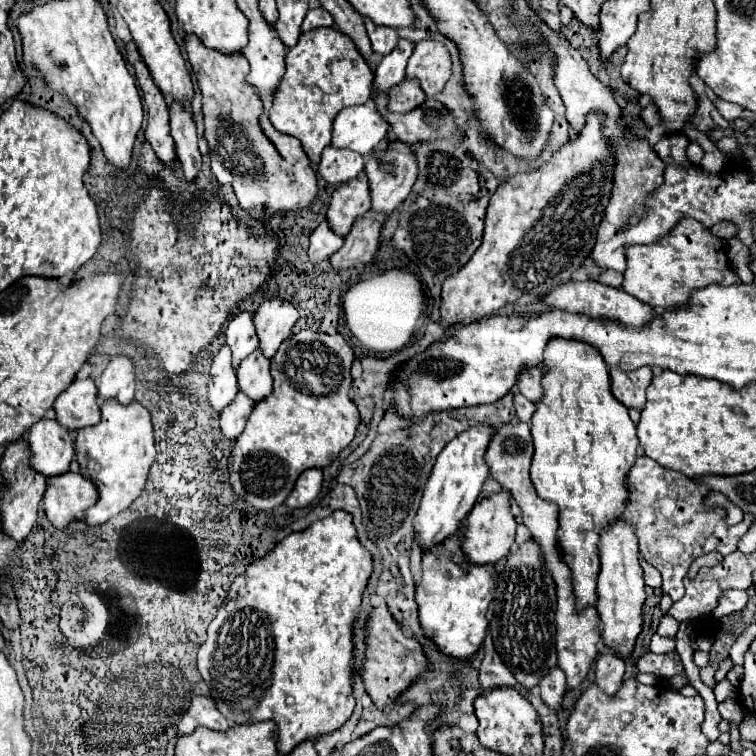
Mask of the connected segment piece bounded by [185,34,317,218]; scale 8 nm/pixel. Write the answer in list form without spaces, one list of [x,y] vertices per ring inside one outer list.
[[[195,34],[185,36],[185,50],[187,56],[191,56],[191,68],[203,94],[205,138],[209,142],[211,170],[217,176],[219,184],[231,184],[239,206],[255,218],[269,218],[281,210],[307,208],[317,198],[317,186],[301,186],[303,170],[313,170],[311,162],[303,152],[299,140],[269,128],[265,130],[267,136],[261,132],[263,122],[259,120],[265,120],[265,112],[259,114],[259,108],[263,108],[263,102],[259,100],[259,96],[255,96],[255,92],[251,92],[251,88],[245,86],[243,72],[247,72],[249,68],[245,56],[241,52],[223,54],[219,50],[209,50]]]

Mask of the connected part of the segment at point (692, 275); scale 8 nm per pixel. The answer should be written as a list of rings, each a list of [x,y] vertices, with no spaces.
[[[681,218],[663,240],[655,240],[653,244],[631,244],[625,248],[627,268],[623,272],[621,288],[643,300],[651,308],[673,308],[687,302],[689,294],[707,284],[735,284],[739,276],[729,268],[724,241],[713,236],[709,228],[693,218]]]

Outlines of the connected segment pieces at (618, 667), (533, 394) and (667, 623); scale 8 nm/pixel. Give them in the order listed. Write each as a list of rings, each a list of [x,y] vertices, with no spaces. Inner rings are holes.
[[[607,652],[601,658],[597,658],[595,684],[607,696],[615,696],[615,692],[619,690],[619,686],[623,682],[623,674],[625,674],[625,662],[619,660],[613,652]]]
[[[525,368],[519,376],[519,384],[517,384],[519,392],[531,402],[539,402],[543,398],[541,376],[543,376],[541,368]]]
[[[663,616],[661,624],[659,624],[657,634],[659,634],[659,636],[663,636],[663,638],[675,638],[677,630],[679,630],[679,624],[675,624],[669,616]]]

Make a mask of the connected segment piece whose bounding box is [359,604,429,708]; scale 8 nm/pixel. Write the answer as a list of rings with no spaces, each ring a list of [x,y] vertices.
[[[385,604],[375,606],[369,612],[369,618],[365,624],[365,660],[359,672],[363,686],[367,694],[371,696],[373,704],[377,708],[387,708],[387,704],[391,704],[391,700],[395,700],[395,696],[399,696],[399,692],[407,688],[407,682],[411,684],[415,676],[427,670],[429,668],[427,668],[427,660],[421,646],[413,638],[403,634],[399,624],[391,620],[391,614],[387,612]]]

